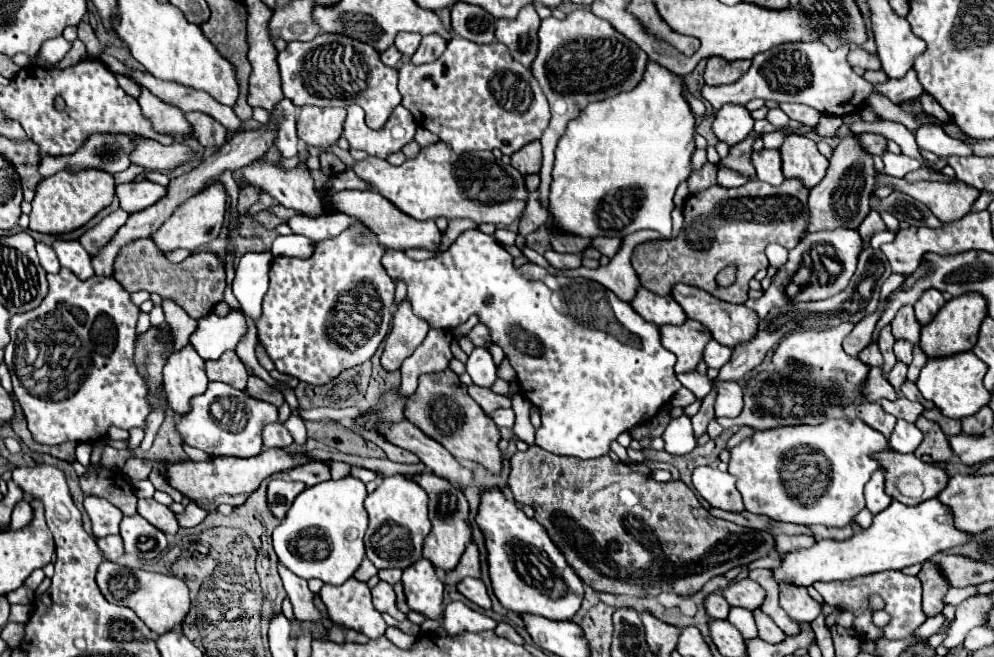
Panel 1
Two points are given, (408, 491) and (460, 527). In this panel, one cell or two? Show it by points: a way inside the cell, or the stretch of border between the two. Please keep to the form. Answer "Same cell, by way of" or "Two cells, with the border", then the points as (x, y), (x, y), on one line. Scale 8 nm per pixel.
Two cells, with the border (414, 476), (415, 481), (427, 492), (428, 518), (432, 523), (432, 529), (427, 537), (425, 537), (423, 543), (422, 558)

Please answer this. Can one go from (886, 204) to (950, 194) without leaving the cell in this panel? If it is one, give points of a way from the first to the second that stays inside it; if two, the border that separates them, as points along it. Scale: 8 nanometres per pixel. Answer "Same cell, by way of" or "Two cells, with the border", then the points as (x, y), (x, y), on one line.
Two cells, with the border (895, 191), (910, 195), (913, 199), (924, 203), (935, 214), (935, 217), (944, 224)

